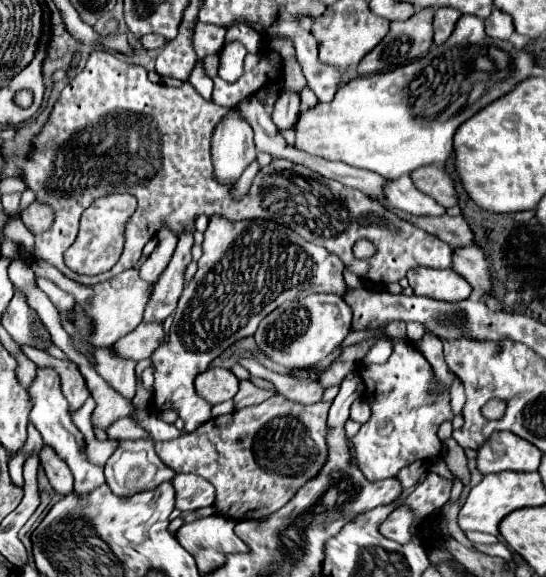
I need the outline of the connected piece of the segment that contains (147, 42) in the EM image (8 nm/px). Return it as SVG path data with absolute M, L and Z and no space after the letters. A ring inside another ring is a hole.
M147 34L141 38L141 44L145 50L161 50L165 46L165 38L159 34Z

